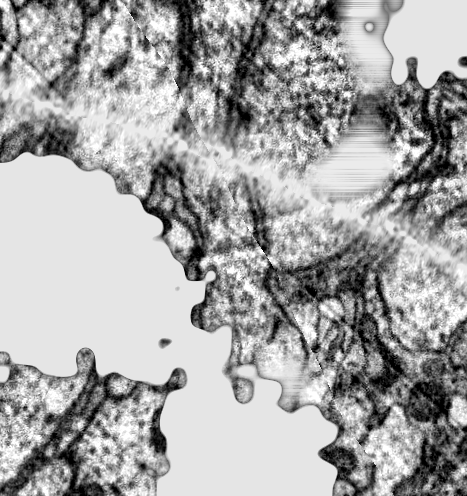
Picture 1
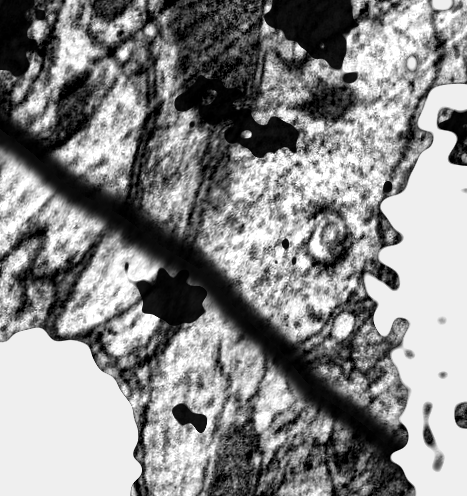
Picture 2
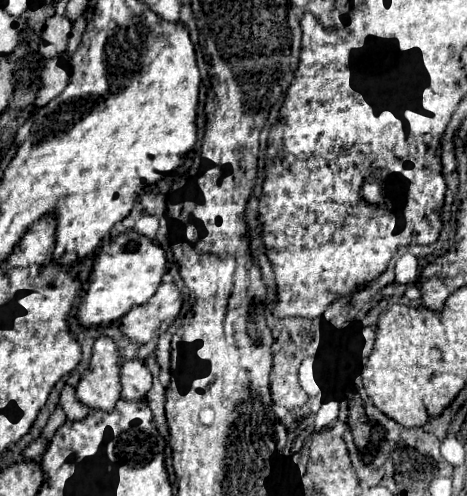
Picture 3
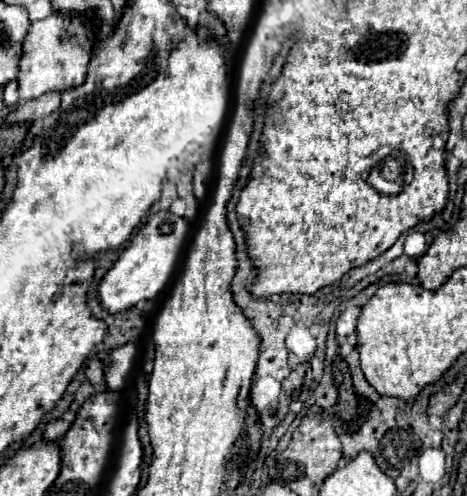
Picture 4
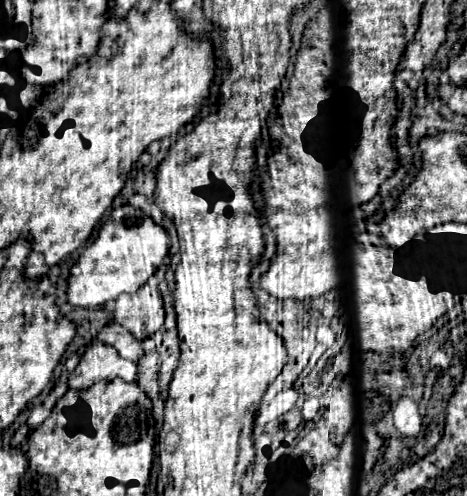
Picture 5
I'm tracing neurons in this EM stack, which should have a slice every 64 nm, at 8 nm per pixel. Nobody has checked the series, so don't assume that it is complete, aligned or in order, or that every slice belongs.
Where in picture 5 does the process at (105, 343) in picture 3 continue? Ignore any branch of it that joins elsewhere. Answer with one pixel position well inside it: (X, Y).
(101, 364)

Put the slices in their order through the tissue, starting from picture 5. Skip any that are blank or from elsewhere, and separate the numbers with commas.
5, 1, 4, 2, 3

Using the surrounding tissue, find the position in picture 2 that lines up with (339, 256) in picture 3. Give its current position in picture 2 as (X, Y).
(275, 313)

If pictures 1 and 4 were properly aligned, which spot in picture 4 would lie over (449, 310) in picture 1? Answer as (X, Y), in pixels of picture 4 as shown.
(422, 355)

